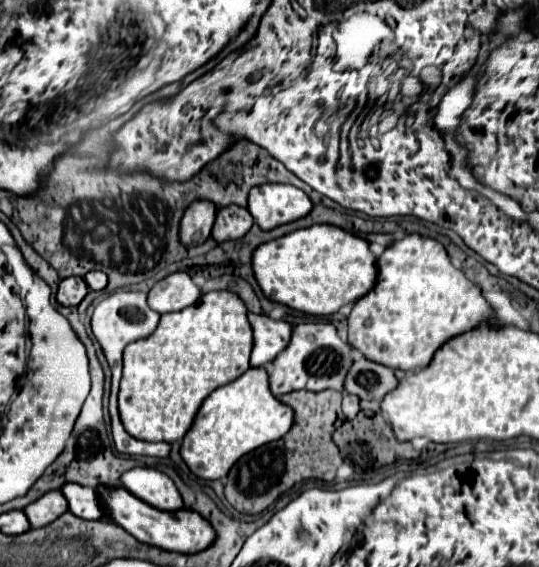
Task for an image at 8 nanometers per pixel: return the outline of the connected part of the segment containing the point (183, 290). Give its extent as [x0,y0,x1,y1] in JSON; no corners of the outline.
[147,273,201,313]

